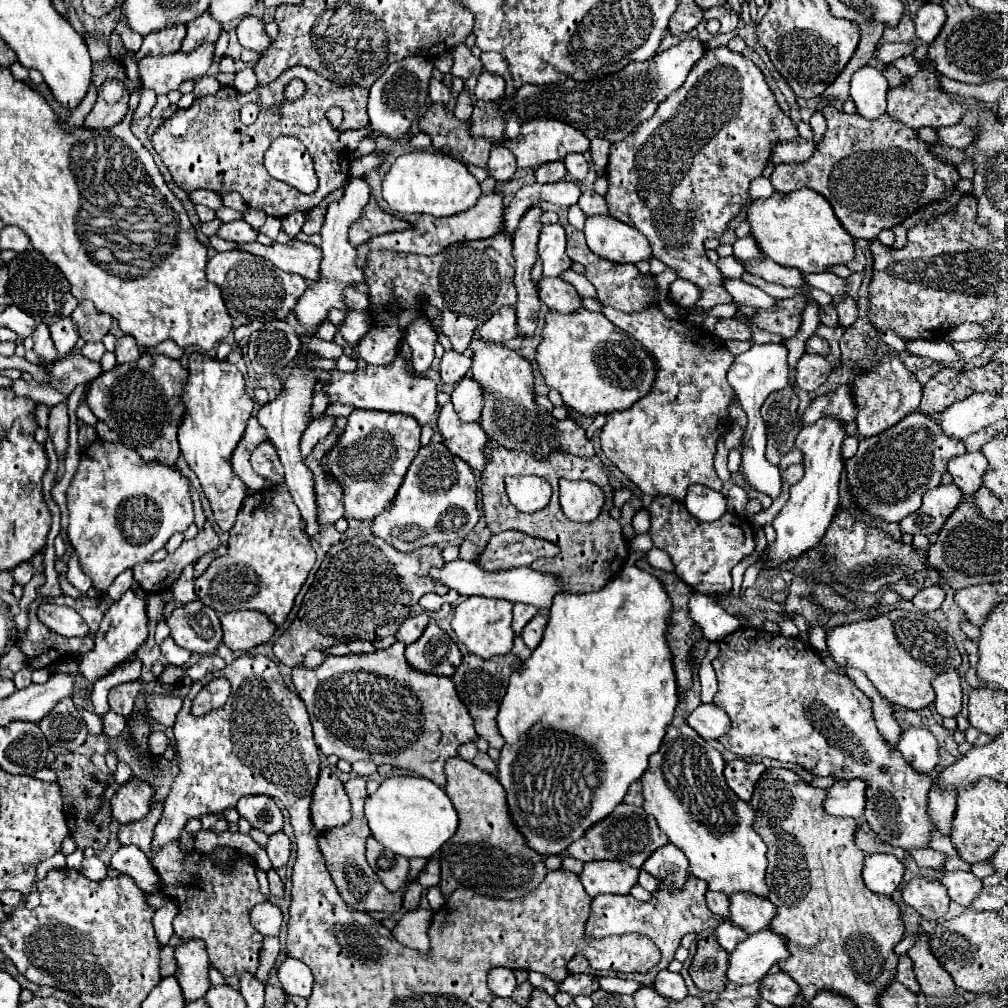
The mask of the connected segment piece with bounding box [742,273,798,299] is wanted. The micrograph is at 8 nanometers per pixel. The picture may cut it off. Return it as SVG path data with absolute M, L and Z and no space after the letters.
M744 273L744 275L742 275L742 281L754 285L754 287L758 287L758 289L762 289L764 293L768 293L768 295L774 297L774 299L786 299L786 297L794 297L794 295L798 293L798 289L794 289L794 287L774 285L774 283L768 283L768 281L760 279L760 277L754 277L754 275L750 275L750 273Z

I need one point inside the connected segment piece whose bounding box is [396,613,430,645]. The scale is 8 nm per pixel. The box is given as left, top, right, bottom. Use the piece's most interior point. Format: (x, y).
(410, 631)

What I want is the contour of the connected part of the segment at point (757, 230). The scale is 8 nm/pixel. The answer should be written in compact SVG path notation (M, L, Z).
M812 189L792 193L774 193L768 199L756 199L746 207L750 235L764 255L778 265L800 269L802 273L820 273L830 265L844 265L854 257L854 239L844 233L828 201Z

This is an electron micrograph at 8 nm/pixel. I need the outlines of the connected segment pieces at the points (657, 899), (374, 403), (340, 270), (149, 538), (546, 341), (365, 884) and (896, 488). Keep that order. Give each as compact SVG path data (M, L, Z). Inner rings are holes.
M688 877L684 889L676 895L668 895L664 891L654 891L652 899L648 903L636 901L632 895L600 895L594 897L590 903L590 917L586 921L586 935L588 937L608 937L608 935L620 935L620 933L644 933L654 941L654 945L660 949L662 959L660 963L650 969L648 973L636 973L630 979L652 985L656 979L656 973L666 969L668 963L674 959L674 951L680 947L680 941L688 933L702 933L708 929L716 929L724 919L716 917L706 907L706 881L700 881L696 877Z
M400 355L388 367L368 365L364 369L354 371L354 373L342 373L336 369L334 371L318 369L316 373L320 373L320 381L330 381L324 385L324 391L330 395L332 403L350 403L350 405L360 407L360 409L404 413L404 415L414 417L422 427L432 425L432 429L438 433L436 383L428 377L416 377L412 367L408 367Z
M350 179L348 185L344 187L346 195L340 201L330 203L328 213L326 213L326 221L322 225L320 237L322 237L322 261L320 261L320 279L318 283L310 285L304 295L300 297L300 301L296 303L296 307L292 309L296 321L302 325L302 335L310 335L314 337L320 329L320 325L328 319L330 309L340 309L344 313L350 311L350 307L346 305L344 299L344 289L348 285L360 283L364 281L364 273L360 271L360 267L356 265L356 249L348 243L348 229L354 221L358 221L364 205L370 199L370 185L364 179Z
M96 439L82 451L78 473L74 475L68 491L68 537L80 557L82 571L92 579L98 591L106 591L108 585L126 569L146 561L152 553L162 549L174 533L184 533L194 523L194 509L190 497L190 483L170 465L144 461L134 449L124 443L110 443Z
M584 307L574 313L550 311L546 315L536 363L544 383L556 389L568 407L586 417L630 409L650 391L656 375L652 357L636 339L616 329L602 313Z
M354 777L350 781L344 783L344 791L348 795L348 799L352 801L352 819L350 823L342 825L342 827L332 827L326 829L318 835L318 847L324 855L326 861L326 869L330 873L330 877L336 883L338 893L342 895L342 899L352 905L356 911L384 911L384 913L398 913L402 907L402 889L398 891L388 891L380 879L376 877L376 873L370 869L368 861L366 861L366 837L364 833L370 833L368 825L366 825L366 817L364 817L364 801L368 797L366 793L366 779L364 777Z
M910 413L888 431L860 441L856 455L846 461L848 485L866 513L884 521L902 521L920 509L922 495L928 489L940 485L946 463L964 453L964 443L946 435L934 419L924 413Z

